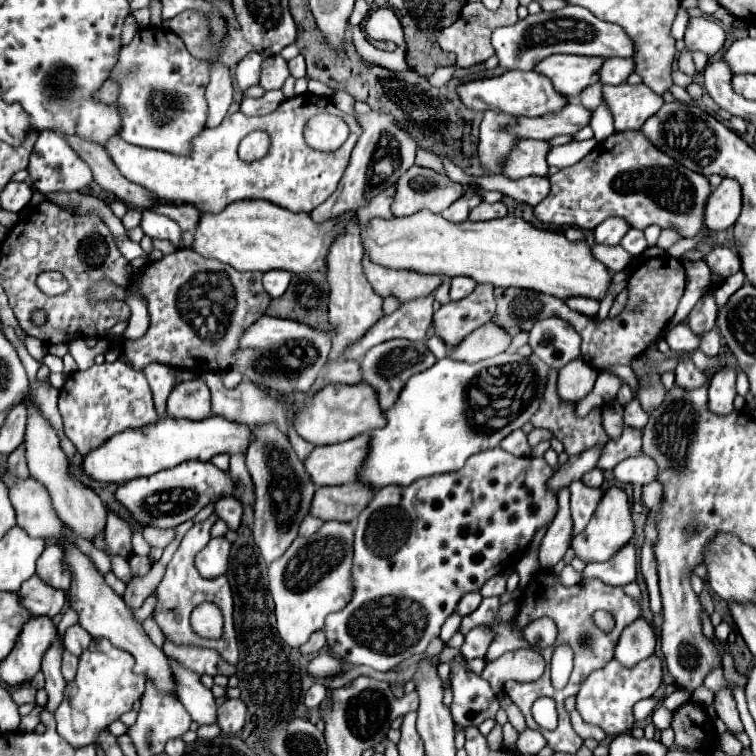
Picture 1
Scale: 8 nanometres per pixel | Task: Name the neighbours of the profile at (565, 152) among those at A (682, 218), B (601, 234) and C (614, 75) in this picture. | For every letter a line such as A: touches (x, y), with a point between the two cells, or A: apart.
A: touches (579, 160)
B: apart
C: apart

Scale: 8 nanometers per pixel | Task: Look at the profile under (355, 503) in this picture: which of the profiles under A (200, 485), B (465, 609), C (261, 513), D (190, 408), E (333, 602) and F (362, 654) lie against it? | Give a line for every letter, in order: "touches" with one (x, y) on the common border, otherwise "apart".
A: apart
B: apart
C: touches (311, 500)
D: apart
E: touches (338, 520)
F: touches (364, 508)

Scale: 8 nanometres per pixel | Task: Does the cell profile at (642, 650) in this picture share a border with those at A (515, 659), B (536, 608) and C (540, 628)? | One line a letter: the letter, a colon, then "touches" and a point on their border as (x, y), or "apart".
A: apart
B: touches (624, 628)
C: apart

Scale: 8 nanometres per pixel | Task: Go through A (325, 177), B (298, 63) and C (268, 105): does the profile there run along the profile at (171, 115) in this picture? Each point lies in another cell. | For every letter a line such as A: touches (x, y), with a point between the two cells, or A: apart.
A: touches (162, 150)
B: apart
C: apart

